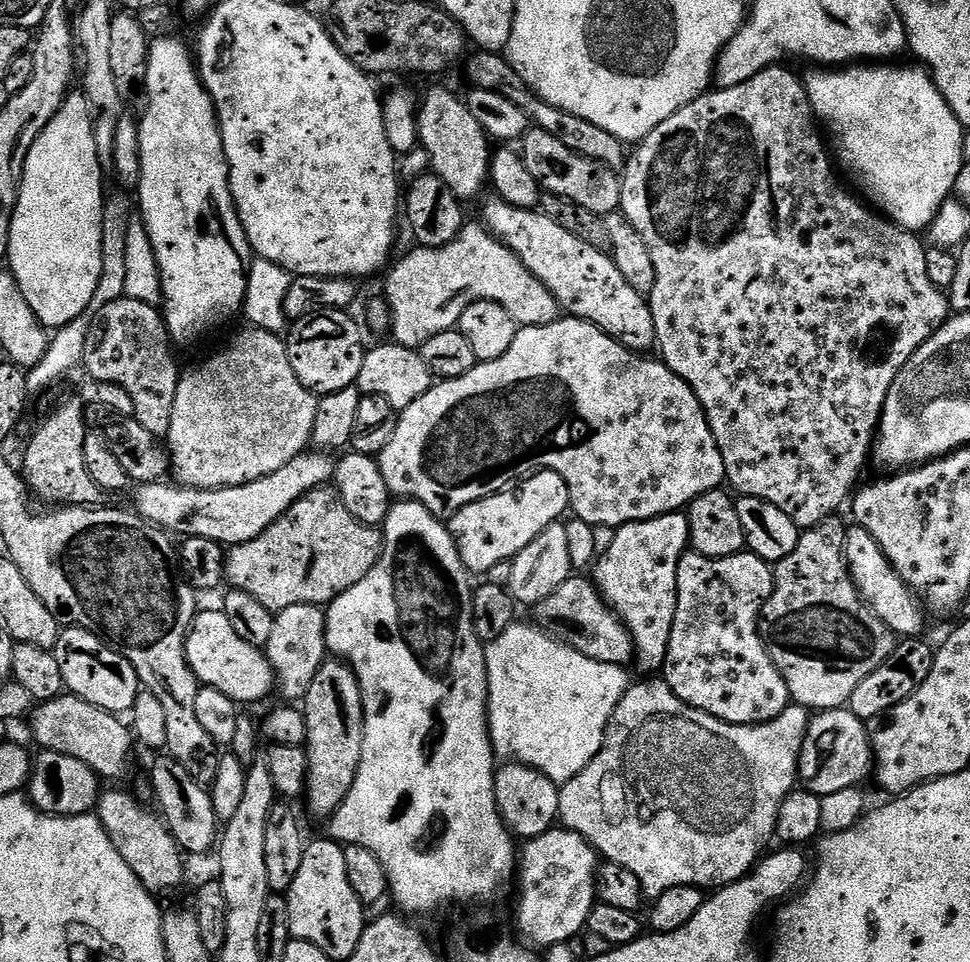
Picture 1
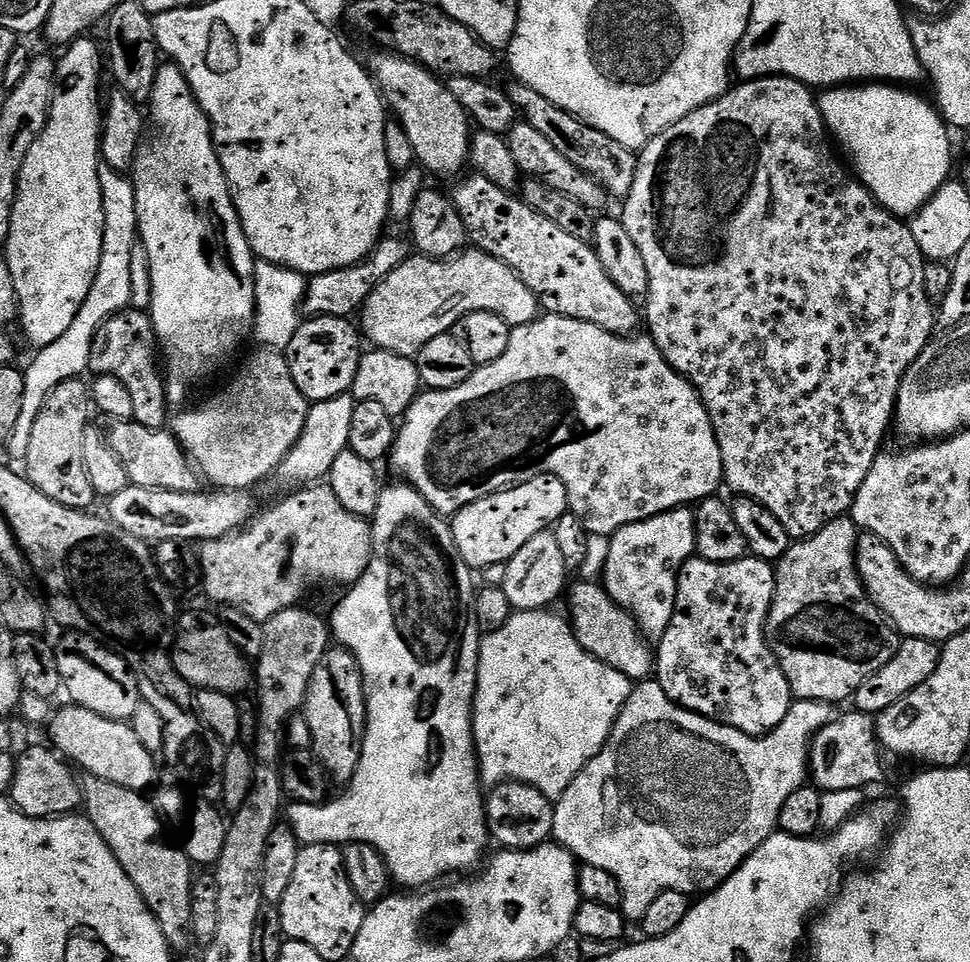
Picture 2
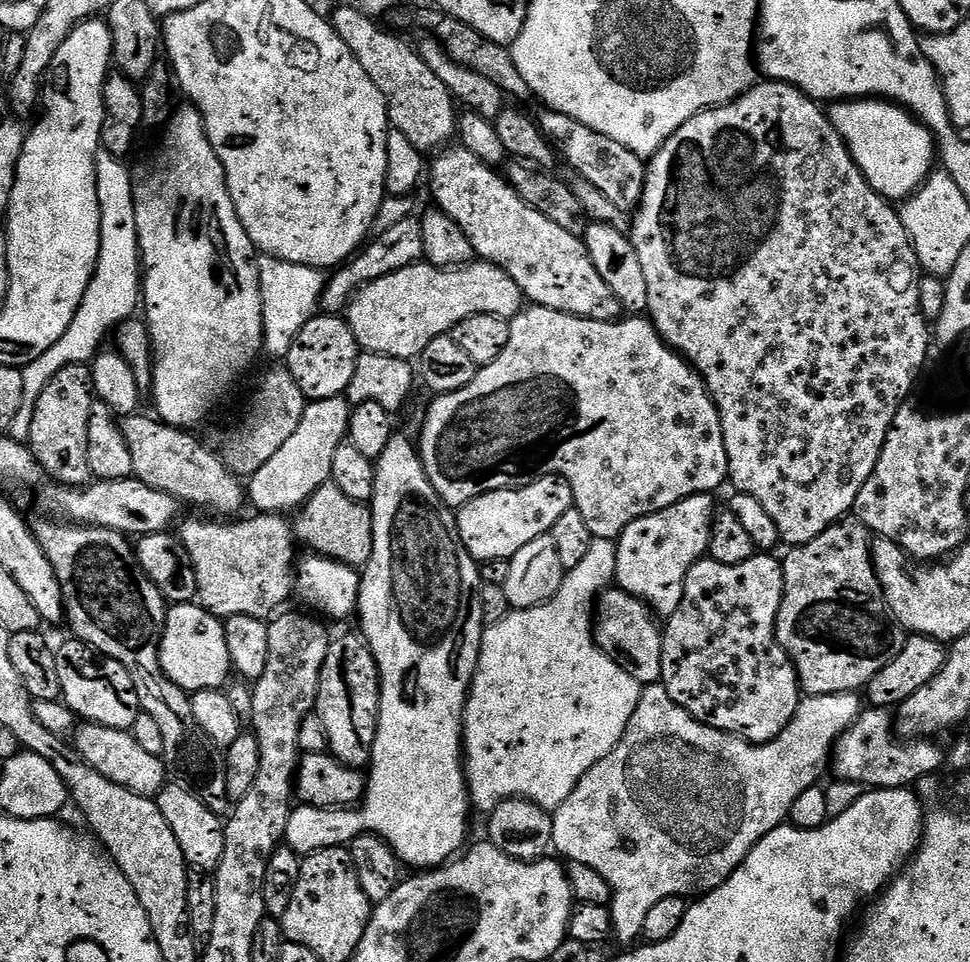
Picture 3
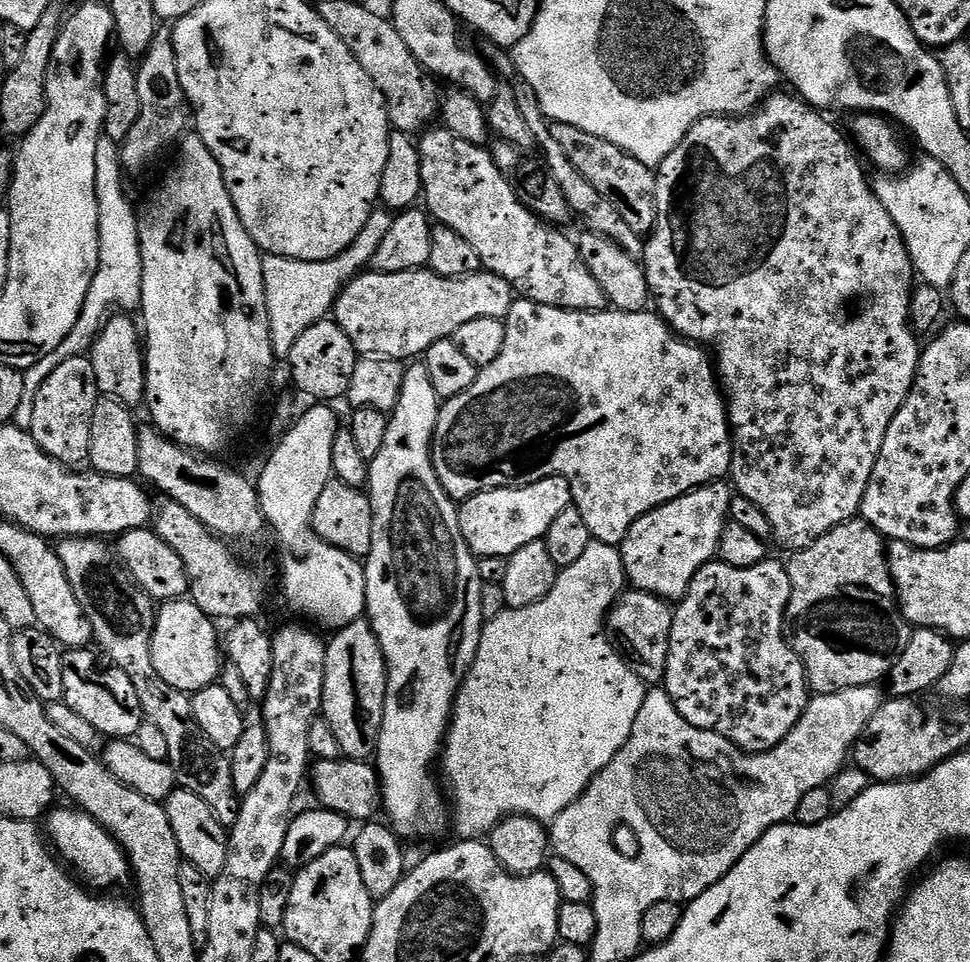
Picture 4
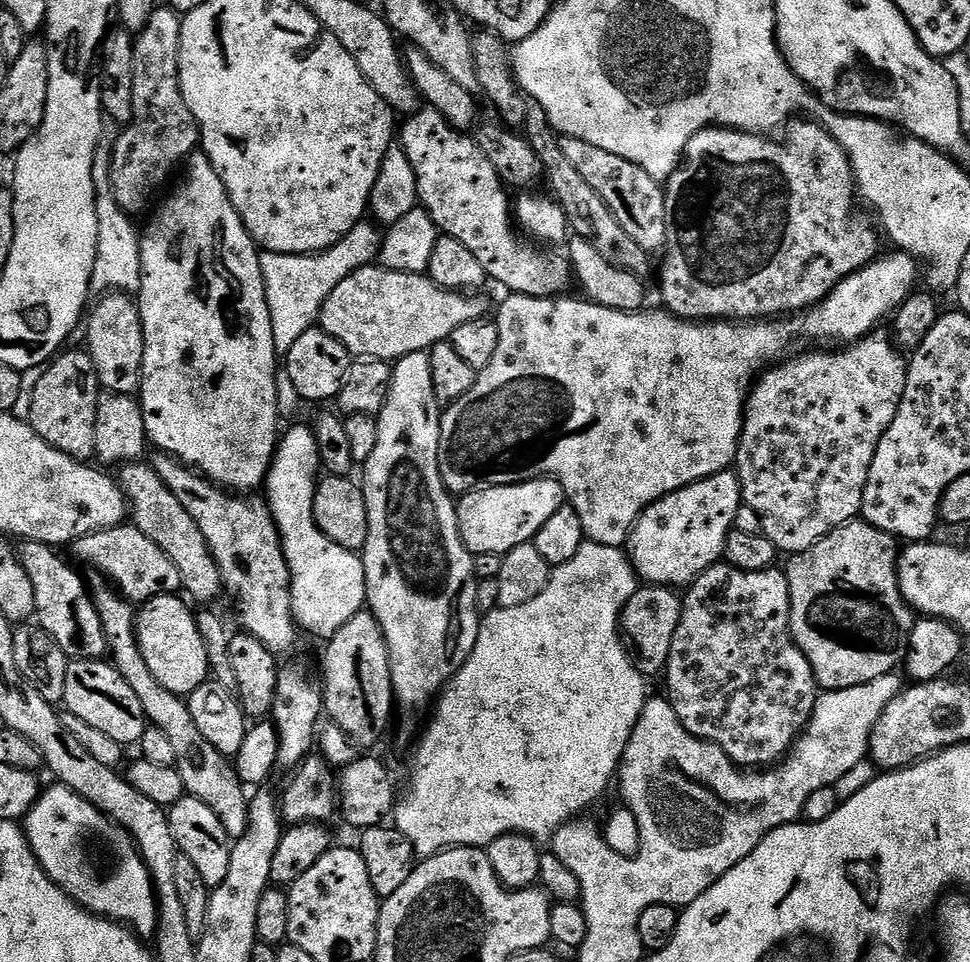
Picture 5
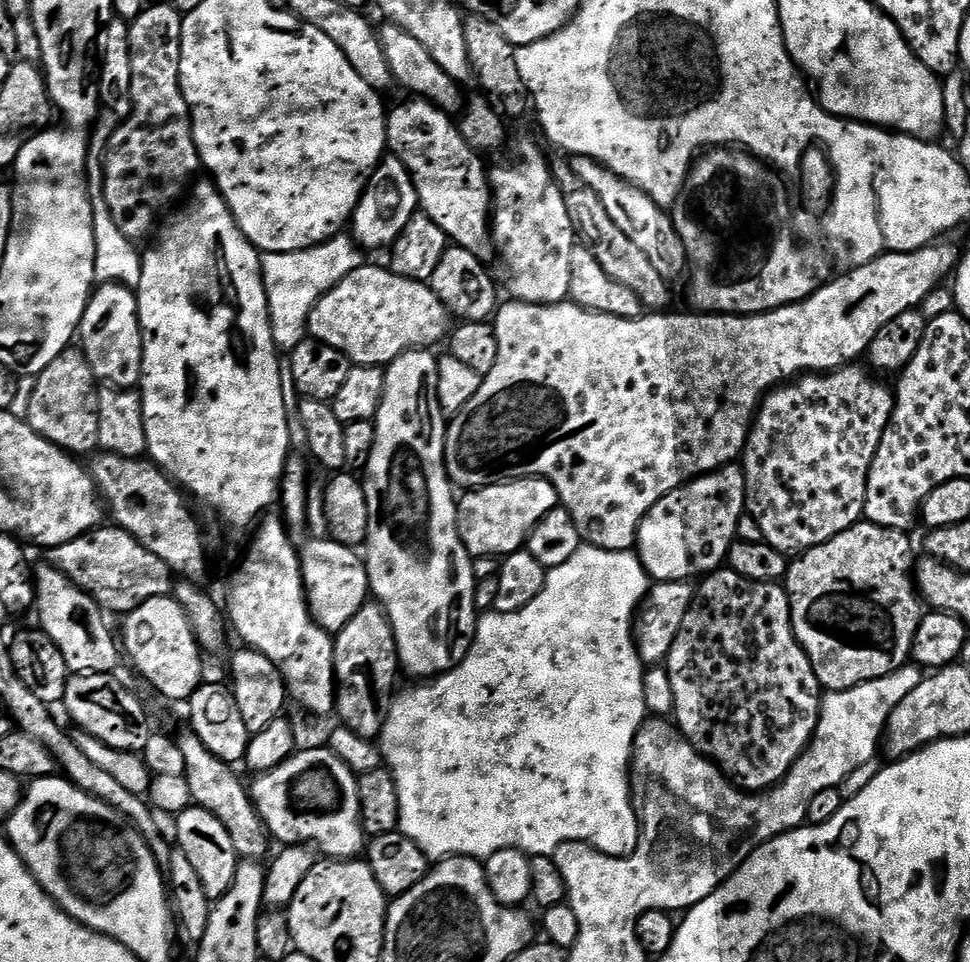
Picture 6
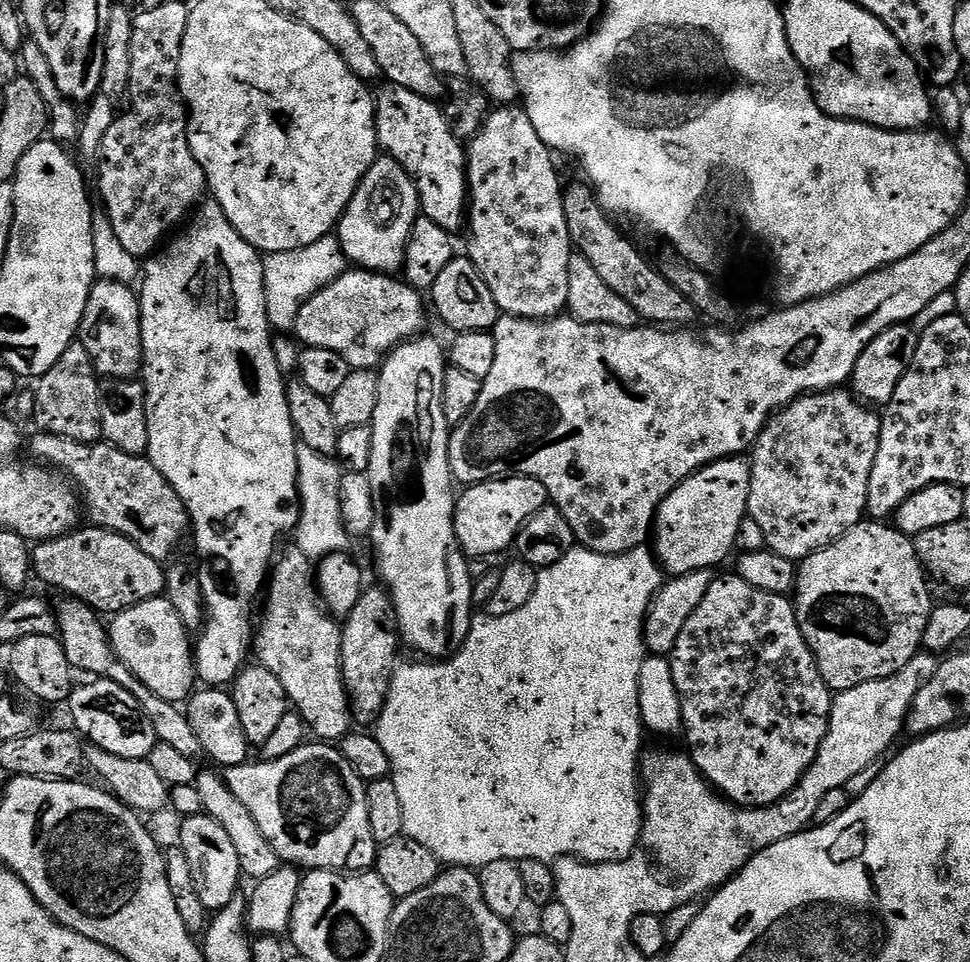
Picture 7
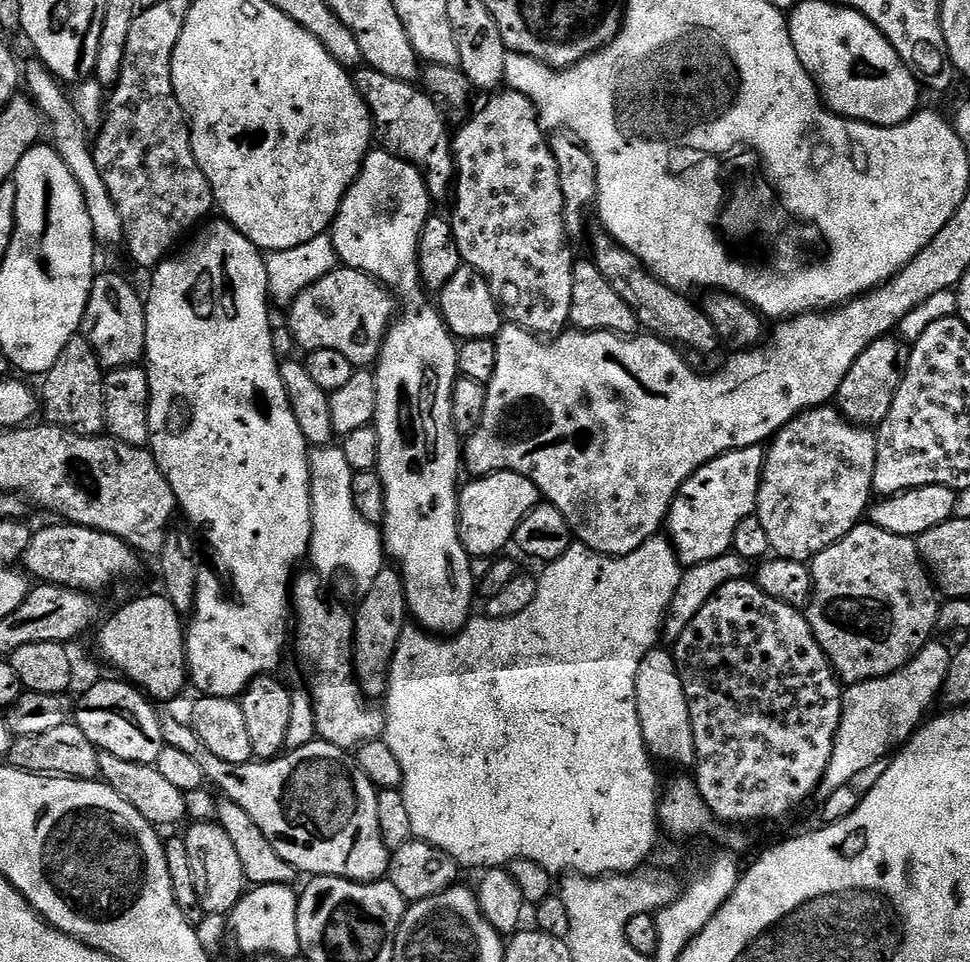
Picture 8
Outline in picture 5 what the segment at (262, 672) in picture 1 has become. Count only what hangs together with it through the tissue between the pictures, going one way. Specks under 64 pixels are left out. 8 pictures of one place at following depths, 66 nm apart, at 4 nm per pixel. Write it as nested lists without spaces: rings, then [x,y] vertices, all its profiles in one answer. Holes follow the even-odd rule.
[[[179,595],[159,596],[139,609],[136,617],[136,641],[150,666],[150,674],[175,696],[187,698],[210,676],[206,642],[199,633],[193,610],[180,601]]]

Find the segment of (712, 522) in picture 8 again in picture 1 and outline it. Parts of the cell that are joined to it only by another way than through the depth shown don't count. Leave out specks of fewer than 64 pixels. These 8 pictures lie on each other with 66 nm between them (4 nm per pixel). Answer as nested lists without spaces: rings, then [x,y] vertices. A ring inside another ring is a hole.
[[[683,511],[671,512],[653,520],[639,520],[633,524],[623,524],[615,529],[616,537],[608,548],[599,553],[594,565],[594,583],[600,590],[613,612],[628,627],[634,645],[634,664],[644,674],[656,674],[664,667],[666,650],[670,646],[670,630],[676,609],[676,583],[678,582],[678,562],[689,551],[688,517]]]

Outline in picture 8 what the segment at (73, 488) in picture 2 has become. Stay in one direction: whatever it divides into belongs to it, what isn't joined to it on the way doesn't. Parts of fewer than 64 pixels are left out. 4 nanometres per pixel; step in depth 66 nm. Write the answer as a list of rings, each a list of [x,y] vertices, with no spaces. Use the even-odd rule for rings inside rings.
[[[77,334],[66,342],[66,350],[58,354],[58,362],[43,373],[42,416],[49,424],[57,424],[79,436],[99,436],[104,426],[104,373],[94,354],[94,346],[83,334]]]

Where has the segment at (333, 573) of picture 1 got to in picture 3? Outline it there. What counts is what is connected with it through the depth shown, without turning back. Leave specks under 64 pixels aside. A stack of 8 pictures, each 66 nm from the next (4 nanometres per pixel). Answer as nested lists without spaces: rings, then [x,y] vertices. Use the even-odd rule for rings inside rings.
[[[331,482],[323,484],[303,508],[295,513],[296,536],[305,544],[305,549],[313,553],[328,556],[351,568],[363,569],[370,562],[374,550],[374,526],[372,510],[368,504],[354,502],[354,498],[346,498],[342,490]],[[252,514],[249,520],[239,520],[216,522],[220,524],[211,524],[208,520],[188,520],[179,525],[178,535],[182,546],[186,546],[186,554],[190,554],[196,575],[198,603],[205,610],[221,618],[246,614],[250,618],[267,621],[273,613],[287,605],[284,603],[288,595],[294,592],[294,565],[298,560],[298,551],[292,545],[292,528],[280,514]]]

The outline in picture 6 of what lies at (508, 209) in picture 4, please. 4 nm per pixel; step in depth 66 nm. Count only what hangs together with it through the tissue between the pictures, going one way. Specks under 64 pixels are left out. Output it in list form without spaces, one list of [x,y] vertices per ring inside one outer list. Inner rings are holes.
[[[404,98],[396,109],[388,112],[388,147],[387,151],[396,156],[406,166],[410,178],[414,182],[419,211],[425,212],[437,226],[442,226],[449,241],[455,247],[470,250],[479,260],[488,262],[493,259],[494,249],[490,235],[490,213],[492,210],[492,190],[490,172],[482,161],[481,153],[468,145],[462,138],[459,127],[453,117],[440,108],[436,108],[428,100]]]

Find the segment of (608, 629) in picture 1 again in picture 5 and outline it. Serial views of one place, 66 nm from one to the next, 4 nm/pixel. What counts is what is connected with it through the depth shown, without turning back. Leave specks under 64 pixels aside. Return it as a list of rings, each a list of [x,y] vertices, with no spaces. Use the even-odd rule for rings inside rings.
[[[660,584],[637,587],[630,602],[626,602],[620,615],[619,633],[632,664],[645,678],[652,678],[659,672],[661,675],[667,669],[670,642],[674,642],[674,630],[678,630],[683,609],[681,593],[671,588],[663,588]]]

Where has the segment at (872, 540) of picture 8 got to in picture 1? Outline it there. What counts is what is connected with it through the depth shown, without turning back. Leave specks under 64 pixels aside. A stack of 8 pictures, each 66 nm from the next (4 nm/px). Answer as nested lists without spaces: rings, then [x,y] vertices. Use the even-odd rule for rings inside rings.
[[[839,515],[828,516],[818,522],[818,526],[801,531],[794,554],[786,554],[786,558],[775,565],[772,593],[760,612],[760,637],[774,666],[778,666],[778,674],[782,674],[786,682],[791,703],[809,710],[845,707],[858,682],[862,682],[866,674],[878,670],[898,643],[896,633],[888,629],[860,599],[844,560],[849,525],[840,519]]]

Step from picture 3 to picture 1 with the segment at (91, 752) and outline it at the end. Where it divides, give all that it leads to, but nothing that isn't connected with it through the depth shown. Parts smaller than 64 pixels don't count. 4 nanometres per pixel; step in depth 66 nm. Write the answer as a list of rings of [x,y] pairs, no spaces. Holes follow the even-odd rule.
[[[61,694],[53,700],[37,703],[30,713],[31,720],[32,736],[43,751],[78,758],[78,762],[86,762],[86,766],[105,781],[120,780],[127,774],[134,737],[131,727],[125,721],[123,724],[117,713],[90,706],[90,702],[77,696]]]

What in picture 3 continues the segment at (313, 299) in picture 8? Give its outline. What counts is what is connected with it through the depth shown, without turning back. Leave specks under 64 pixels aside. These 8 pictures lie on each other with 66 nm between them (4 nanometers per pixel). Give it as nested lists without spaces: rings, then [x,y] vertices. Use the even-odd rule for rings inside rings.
[[[421,262],[406,266],[394,274],[386,274],[386,278],[378,278],[360,289],[348,304],[346,319],[363,351],[412,362],[420,357],[426,346],[430,346],[430,342],[434,342],[434,338],[449,335],[458,322],[474,314],[494,314],[511,321],[525,304],[524,295],[520,293],[520,287],[516,285],[514,278],[510,278],[510,274],[506,274],[498,266],[487,262],[473,262],[462,268],[446,269]]]

